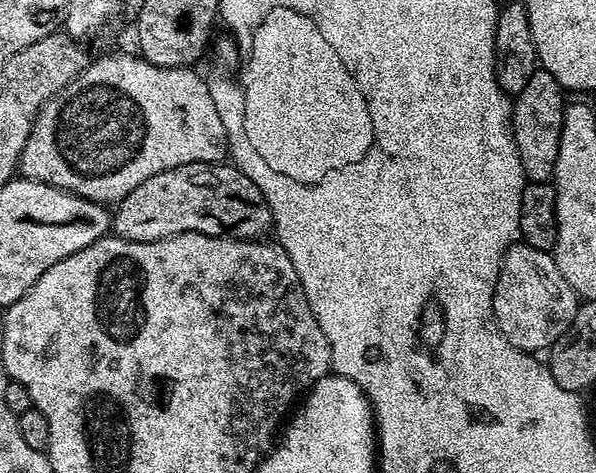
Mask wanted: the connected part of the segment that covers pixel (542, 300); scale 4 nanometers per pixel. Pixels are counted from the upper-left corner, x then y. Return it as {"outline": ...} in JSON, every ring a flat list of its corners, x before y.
{"outline":[[517,242,503,256,503,265,493,294,493,310,499,333,515,348,539,354,566,334,573,322,580,297,561,278,557,262,551,252,542,252,528,244]]}

